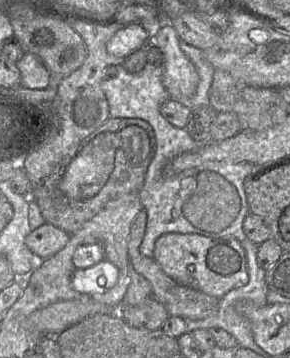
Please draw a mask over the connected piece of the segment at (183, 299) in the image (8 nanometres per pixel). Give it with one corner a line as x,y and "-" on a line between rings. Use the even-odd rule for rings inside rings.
142,208
131,224
127,251
129,261
133,268
150,282
152,286
152,296
164,305
171,316
178,316
185,320
202,320
213,316
218,310
218,298
177,283
163,272
161,267
152,257
144,256
140,252
140,244
145,234
146,223
147,213

